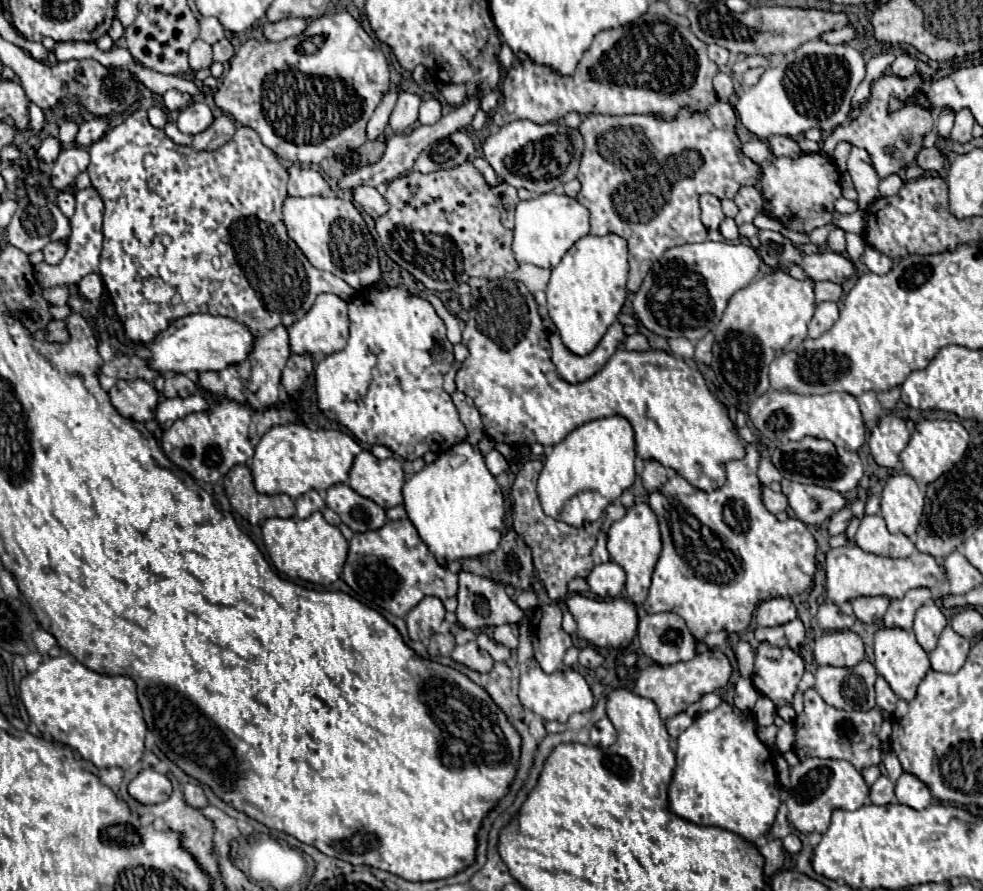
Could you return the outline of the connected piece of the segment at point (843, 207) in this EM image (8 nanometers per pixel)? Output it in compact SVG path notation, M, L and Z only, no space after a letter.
M838 198L836 204L834 204L834 210L838 214L852 214L852 212L858 210L858 204L852 202L852 200L846 200L846 198Z

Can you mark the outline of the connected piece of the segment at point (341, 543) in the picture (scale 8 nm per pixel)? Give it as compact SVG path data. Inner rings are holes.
M314 512L314 516L308 516L306 520L298 520L298 516L268 518L262 526L262 534L270 560L286 576L322 586L328 586L340 578L342 566L348 556L348 542L336 526L324 520L320 512Z

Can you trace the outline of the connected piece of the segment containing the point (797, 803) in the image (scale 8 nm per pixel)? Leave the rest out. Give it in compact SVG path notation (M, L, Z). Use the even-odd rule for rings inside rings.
M806 758L798 766L790 768L790 796L786 800L788 820L802 834L826 832L830 826L832 810L858 810L868 798L868 784L862 774L846 760L824 760L824 758Z

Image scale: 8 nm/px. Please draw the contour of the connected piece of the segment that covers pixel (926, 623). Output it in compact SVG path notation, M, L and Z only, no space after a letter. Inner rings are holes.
M928 602L928 604L924 604L924 606L918 608L916 618L914 618L914 628L912 628L912 630L914 630L914 634L916 634L918 644L920 644L926 652L930 652L930 650L936 648L938 636L940 636L940 632L944 630L946 624L948 624L948 622L946 622L942 610L940 610L934 602Z

